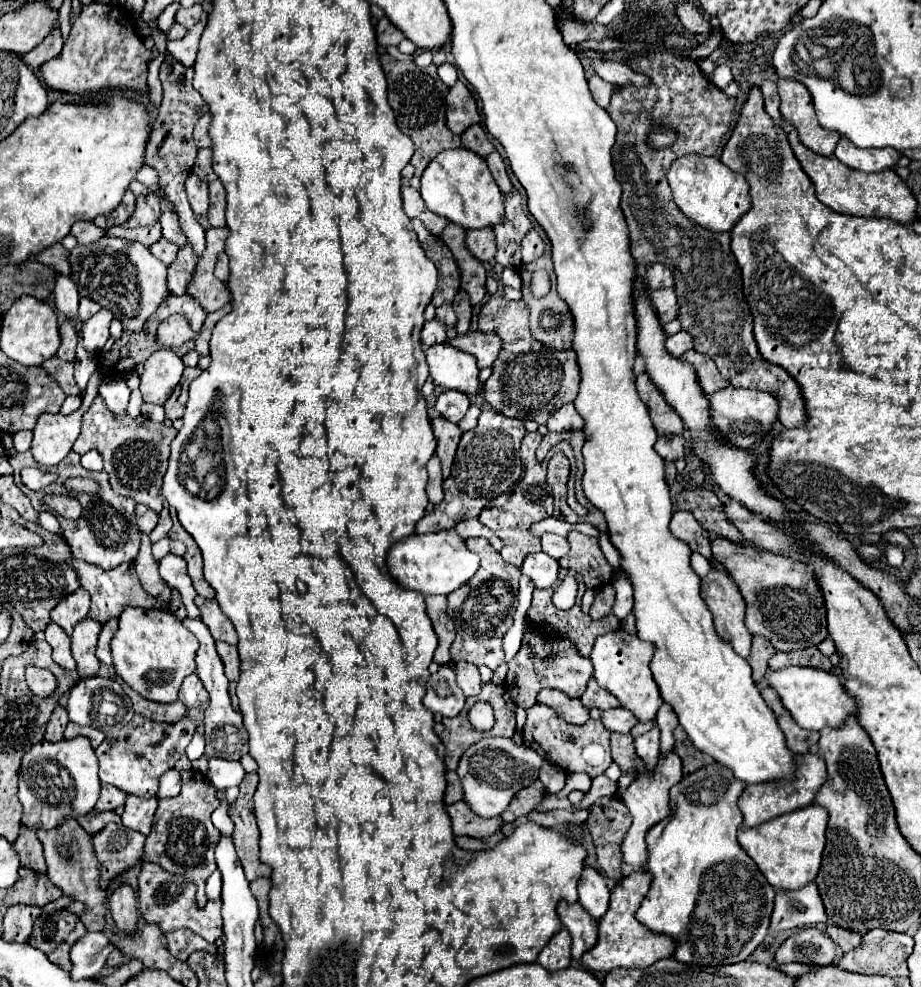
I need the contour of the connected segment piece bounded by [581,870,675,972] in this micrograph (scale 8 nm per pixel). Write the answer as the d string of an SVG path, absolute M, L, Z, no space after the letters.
M633 872L623 878L617 888L611 892L611 904L607 914L599 920L599 940L597 944L583 954L581 962L589 970L615 970L615 968L647 968L661 958L669 958L675 952L675 944L671 936L649 932L649 928L641 926L635 920L635 912L651 888L651 872Z

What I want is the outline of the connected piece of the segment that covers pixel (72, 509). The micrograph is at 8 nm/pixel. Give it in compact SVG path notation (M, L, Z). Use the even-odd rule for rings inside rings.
M45 494L43 504L47 504L55 514L61 514L61 516L65 516L65 518L77 520L77 518L81 516L81 504L77 502L77 498L71 498L71 496Z

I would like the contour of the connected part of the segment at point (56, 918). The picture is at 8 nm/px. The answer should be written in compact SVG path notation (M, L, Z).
M59 910L55 914L43 914L35 920L29 944L45 952L53 964L63 970L71 970L69 950L85 932L85 926L75 914Z

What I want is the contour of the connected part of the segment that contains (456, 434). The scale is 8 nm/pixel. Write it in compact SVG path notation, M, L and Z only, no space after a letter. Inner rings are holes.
M435 416L431 420L431 428L435 432L435 438L439 440L437 456L443 464L443 478L449 478L453 456L455 456L455 450L457 450L457 444L459 444L463 432L455 424L451 424L451 422L447 422L445 418L439 418L439 416Z

